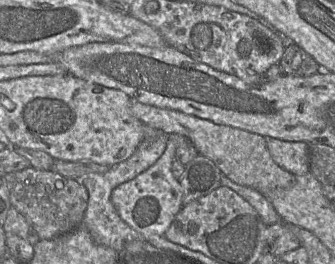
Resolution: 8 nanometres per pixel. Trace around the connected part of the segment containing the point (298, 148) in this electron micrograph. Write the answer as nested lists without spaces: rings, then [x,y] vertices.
[[[266,138],[267,149],[273,161],[294,176],[302,176],[310,171],[308,143]]]

